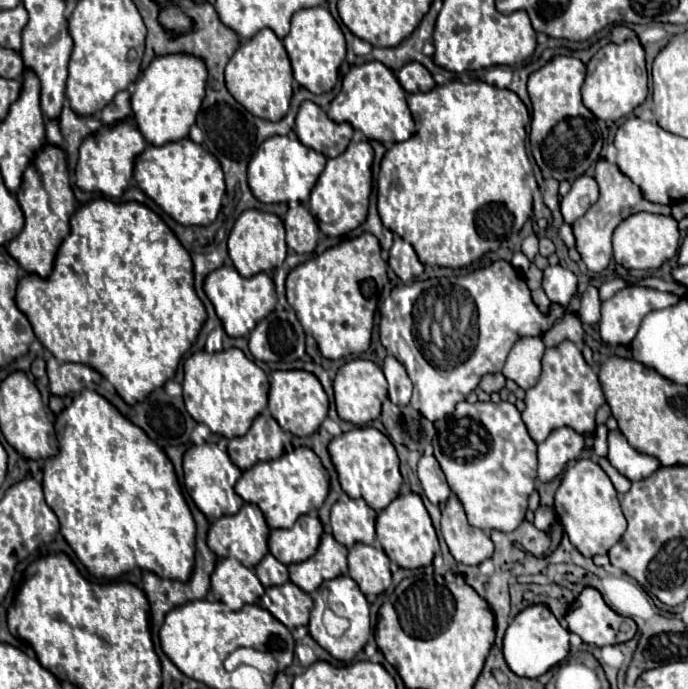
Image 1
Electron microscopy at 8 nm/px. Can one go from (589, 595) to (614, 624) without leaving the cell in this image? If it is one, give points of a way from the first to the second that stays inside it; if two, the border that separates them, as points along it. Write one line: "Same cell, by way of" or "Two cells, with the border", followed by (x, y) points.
Same cell, by way of (615, 623)

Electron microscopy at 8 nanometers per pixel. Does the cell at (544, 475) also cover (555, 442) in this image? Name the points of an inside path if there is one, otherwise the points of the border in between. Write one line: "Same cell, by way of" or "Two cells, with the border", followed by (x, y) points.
Same cell, by way of (547, 472)

